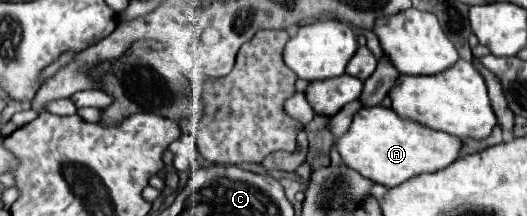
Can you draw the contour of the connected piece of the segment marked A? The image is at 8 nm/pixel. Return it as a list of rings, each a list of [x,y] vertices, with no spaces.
[[[370,106],[358,110],[352,118],[348,132],[334,140],[334,148],[338,150],[344,166],[386,188],[400,186],[412,176],[446,168],[456,160],[460,146],[462,144],[456,136],[432,130],[406,118],[402,120],[392,108],[384,106]]]

